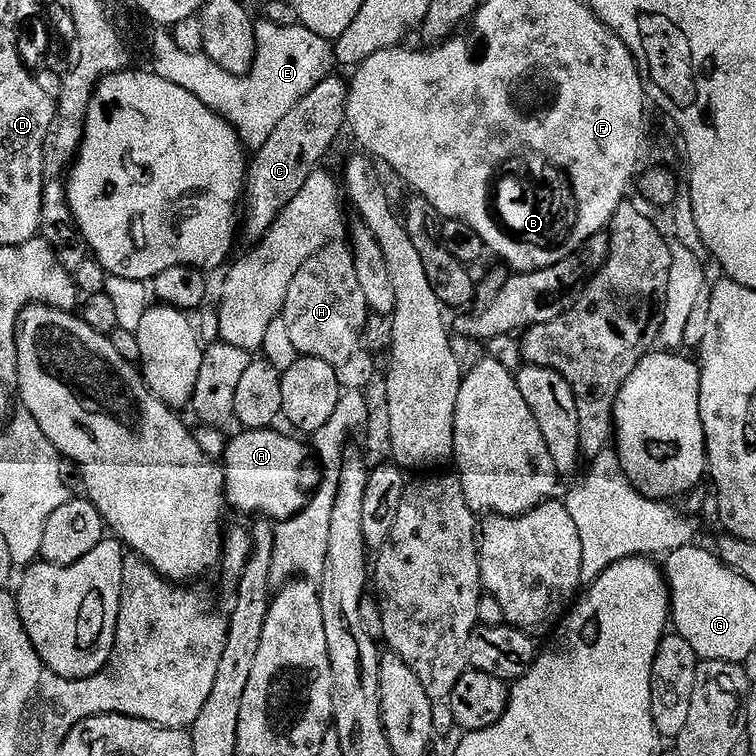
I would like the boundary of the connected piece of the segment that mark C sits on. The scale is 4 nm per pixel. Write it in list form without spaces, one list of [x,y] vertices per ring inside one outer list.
[[[339,74],[327,76],[325,80],[318,82],[318,86],[314,86],[314,90],[310,90],[310,94],[301,98],[298,106],[294,106],[294,110],[290,110],[290,114],[286,114],[286,118],[282,118],[282,122],[278,122],[278,126],[274,126],[274,134],[270,134],[270,138],[266,138],[263,146],[255,149],[248,166],[246,211],[242,216],[243,235],[245,232],[252,242],[263,240],[272,223],[278,218],[278,214],[282,214],[282,210],[290,202],[290,198],[294,198],[294,194],[298,194],[298,190],[302,190],[306,178],[310,178],[310,174],[323,165],[320,163],[323,162],[324,155],[331,150],[332,143],[339,138],[340,131],[345,131],[348,119],[348,86],[349,81],[343,80]]]

